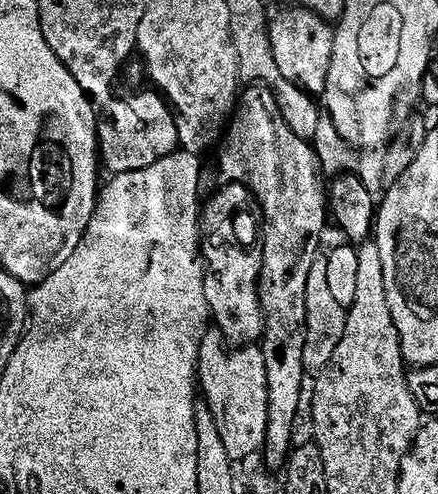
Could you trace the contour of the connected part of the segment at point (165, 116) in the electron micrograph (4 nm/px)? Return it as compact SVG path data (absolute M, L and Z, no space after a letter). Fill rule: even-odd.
M134 92L130 94L131 98L118 98L115 102L107 101L106 111L104 109L101 111L98 119L98 153L101 165L105 169L107 166L111 175L140 172L140 168L152 168L156 160L164 160L164 156L175 153L179 149L178 129L169 102L157 92L142 93Z

